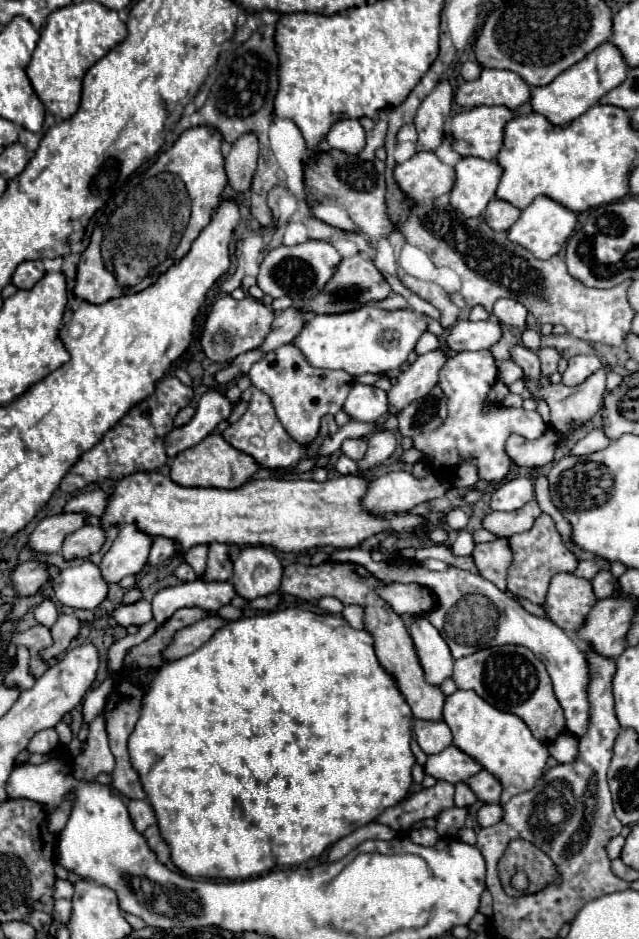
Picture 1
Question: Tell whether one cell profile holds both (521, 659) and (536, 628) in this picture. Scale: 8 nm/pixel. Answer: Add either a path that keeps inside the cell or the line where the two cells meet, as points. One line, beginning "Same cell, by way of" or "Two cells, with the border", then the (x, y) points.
Two cells, with the border (467, 656), (488, 647), (524, 646), (526, 649), (531, 650), (541, 662), (545, 663), (547, 672), (552, 680), (555, 696), (558, 700)

